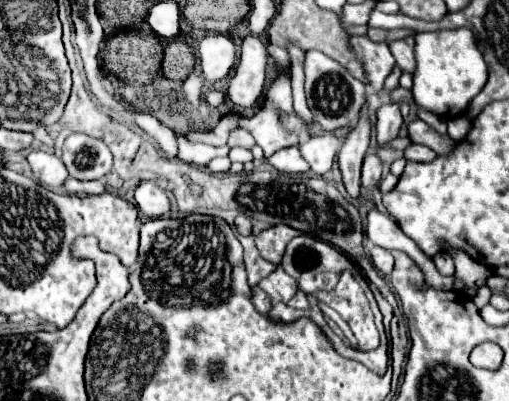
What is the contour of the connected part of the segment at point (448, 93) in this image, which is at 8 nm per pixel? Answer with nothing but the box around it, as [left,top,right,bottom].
[414,29,488,119]

